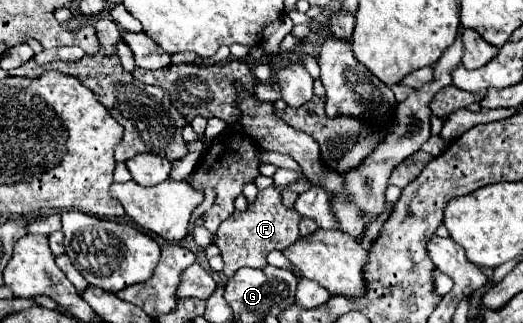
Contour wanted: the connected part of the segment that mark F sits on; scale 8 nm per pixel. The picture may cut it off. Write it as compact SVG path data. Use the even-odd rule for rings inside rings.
M275 187L259 191L257 201L251 203L247 211L235 211L217 229L215 245L219 247L221 257L225 261L223 273L227 277L233 277L233 273L241 267L259 267L259 269L265 267L267 255L271 251L283 251L299 239L299 227L297 227L299 221L301 215L295 209L287 209L281 203L281 193Z

